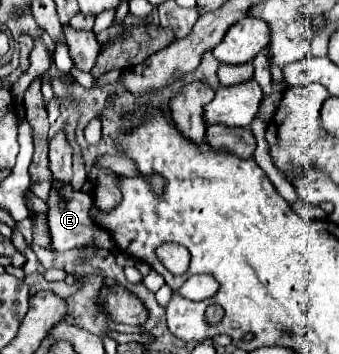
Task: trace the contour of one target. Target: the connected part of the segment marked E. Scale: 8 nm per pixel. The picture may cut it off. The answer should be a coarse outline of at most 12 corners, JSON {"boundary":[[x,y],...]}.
{"boundary":[[52,180],[50,250],[66,252],[94,240],[92,196]]}

